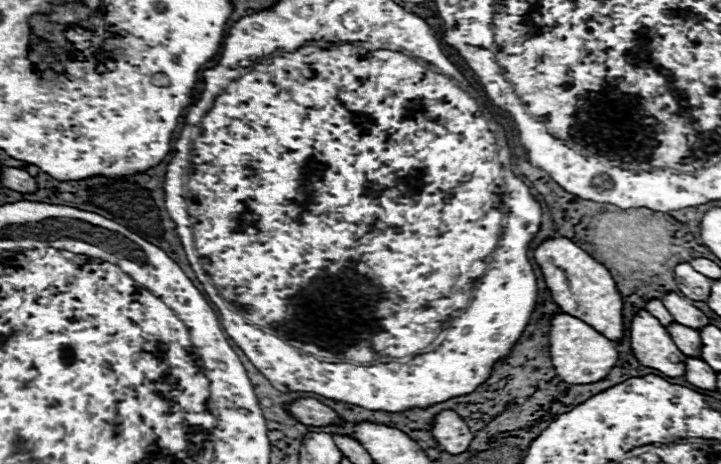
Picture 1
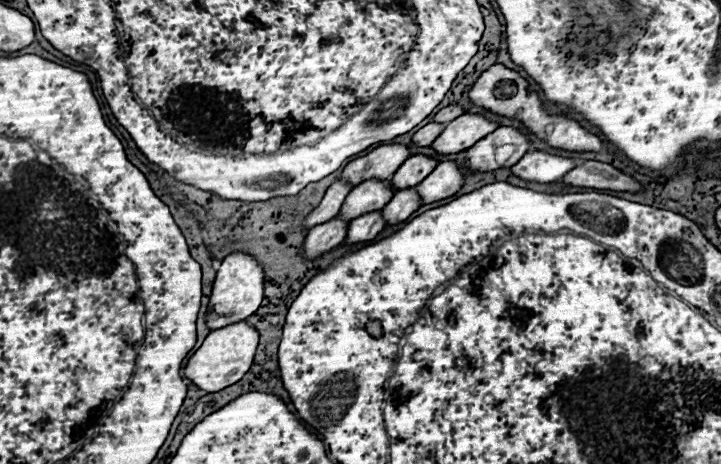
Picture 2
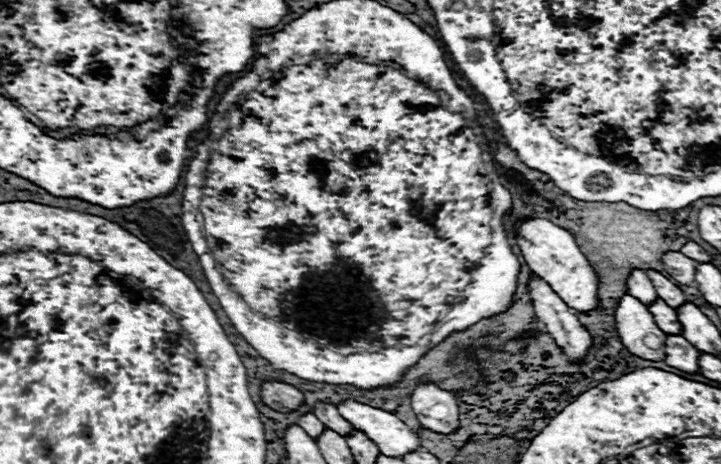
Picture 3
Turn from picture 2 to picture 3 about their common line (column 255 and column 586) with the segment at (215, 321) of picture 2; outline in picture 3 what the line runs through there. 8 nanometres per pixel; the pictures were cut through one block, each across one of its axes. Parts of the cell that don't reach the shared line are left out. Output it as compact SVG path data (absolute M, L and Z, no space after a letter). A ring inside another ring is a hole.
M532 218L526 222L520 222L516 226L518 234L514 242L520 246L522 256L530 270L542 278L564 302L568 308L576 312L590 312L600 306L598 302L598 274L594 272L592 264L586 260L586 256L580 252L574 236L570 236L568 230L544 220L544 218Z

